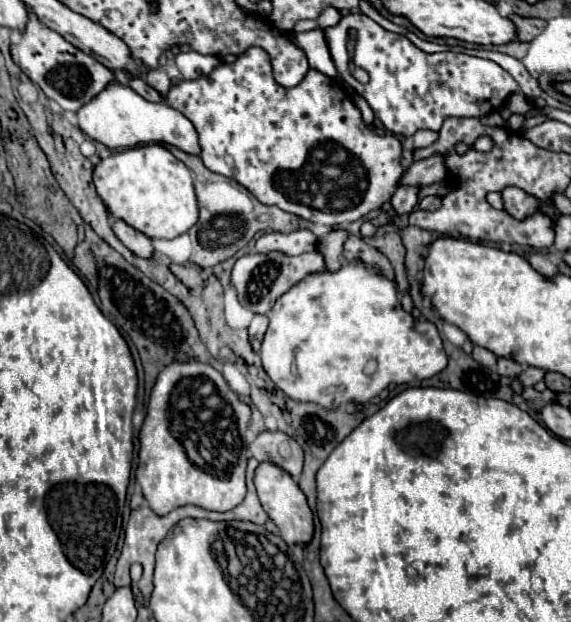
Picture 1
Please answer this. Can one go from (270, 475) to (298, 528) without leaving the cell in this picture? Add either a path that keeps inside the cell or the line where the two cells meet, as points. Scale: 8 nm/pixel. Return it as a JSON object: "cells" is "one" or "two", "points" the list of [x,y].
{"cells":"one","points":[[283,501]]}

